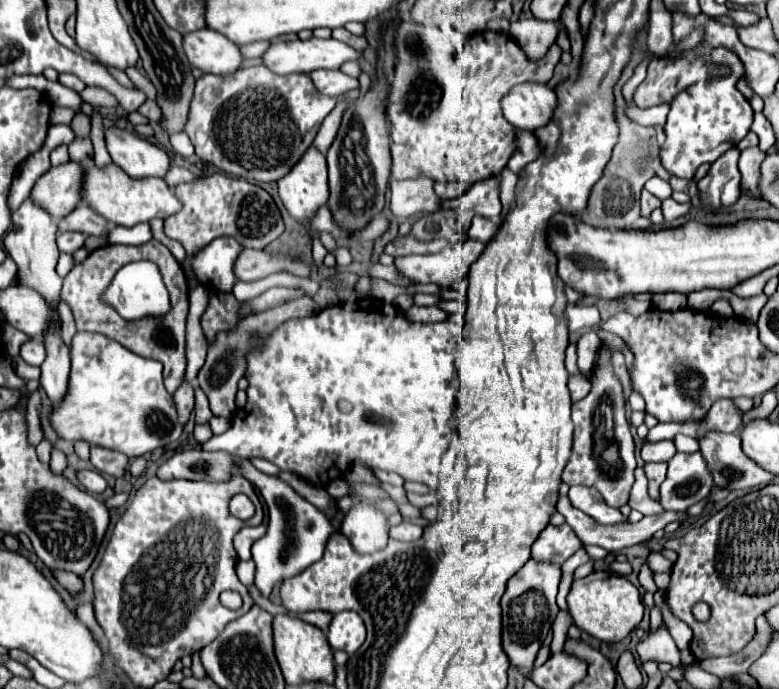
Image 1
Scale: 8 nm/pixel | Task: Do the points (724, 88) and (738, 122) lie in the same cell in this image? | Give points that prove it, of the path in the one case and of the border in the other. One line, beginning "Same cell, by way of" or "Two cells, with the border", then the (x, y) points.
Same cell, by way of (734, 111), (736, 120)

